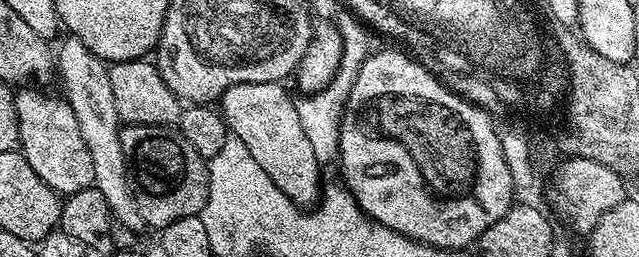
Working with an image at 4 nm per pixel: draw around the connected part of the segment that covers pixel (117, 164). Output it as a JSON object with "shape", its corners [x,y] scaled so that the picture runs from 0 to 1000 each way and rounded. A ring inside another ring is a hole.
{"shape":[[[105,136],[97,148],[99,179],[89,191],[89,300],[99,311],[97,358],[108,416],[121,447],[121,494],[127,494],[127,541],[139,572],[139,607],[146,619],[147,732],[164,759],[178,856],[196,868],[196,883],[213,899],[225,887],[221,821],[208,774],[205,716],[199,693],[200,642],[196,634],[196,588],[189,588],[189,475],[183,447],[183,412],[177,405],[177,339],[171,323],[169,241],[158,233],[127,152]]]}

